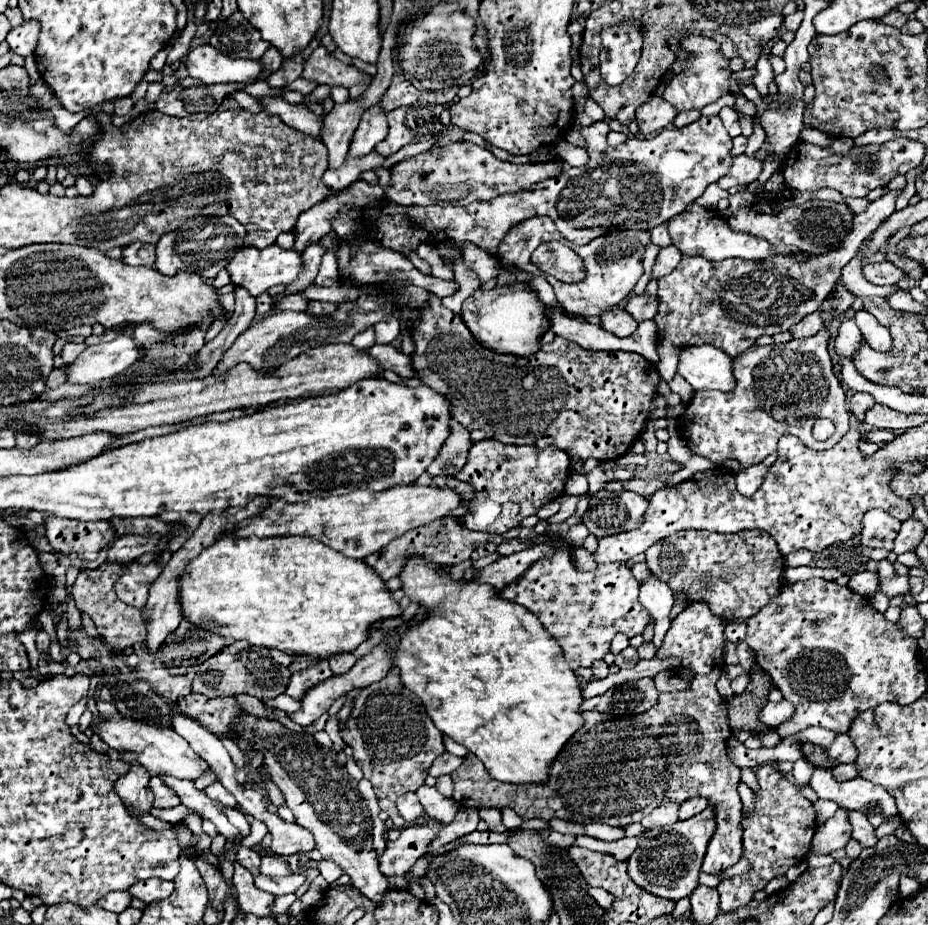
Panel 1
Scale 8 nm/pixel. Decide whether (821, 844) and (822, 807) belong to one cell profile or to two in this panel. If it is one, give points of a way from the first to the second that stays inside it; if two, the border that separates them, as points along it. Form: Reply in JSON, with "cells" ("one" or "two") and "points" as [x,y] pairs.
{"cells":"two","points":[[817,824],[827,821],[832,815],[835,815],[835,812],[837,812],[837,810],[839,810],[840,807]]}

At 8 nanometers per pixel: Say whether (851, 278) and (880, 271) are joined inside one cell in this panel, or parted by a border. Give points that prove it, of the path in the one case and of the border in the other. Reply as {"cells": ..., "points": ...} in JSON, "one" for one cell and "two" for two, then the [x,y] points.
{"cells":"two","points":[[865,263],[862,267],[862,273],[865,277],[865,280],[868,280],[869,282],[871,282],[871,284],[877,286],[896,285]]}

